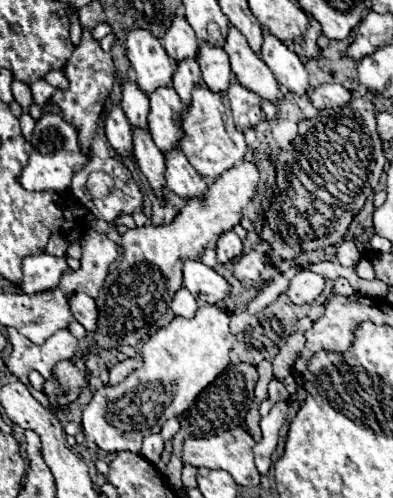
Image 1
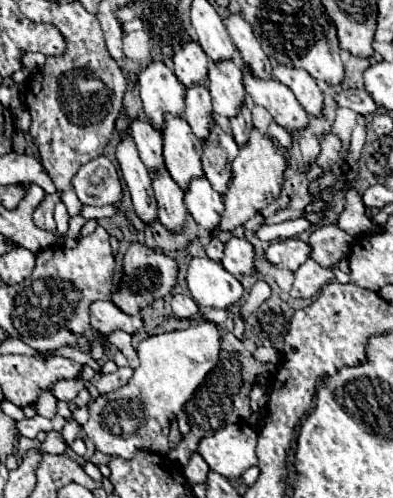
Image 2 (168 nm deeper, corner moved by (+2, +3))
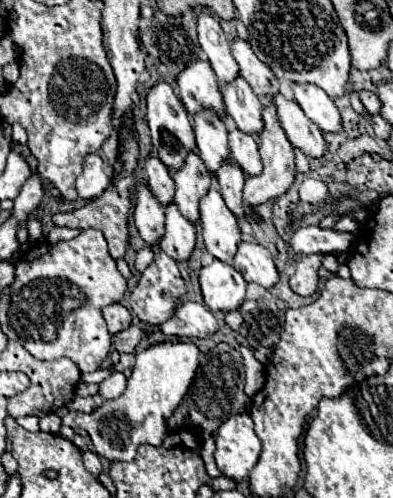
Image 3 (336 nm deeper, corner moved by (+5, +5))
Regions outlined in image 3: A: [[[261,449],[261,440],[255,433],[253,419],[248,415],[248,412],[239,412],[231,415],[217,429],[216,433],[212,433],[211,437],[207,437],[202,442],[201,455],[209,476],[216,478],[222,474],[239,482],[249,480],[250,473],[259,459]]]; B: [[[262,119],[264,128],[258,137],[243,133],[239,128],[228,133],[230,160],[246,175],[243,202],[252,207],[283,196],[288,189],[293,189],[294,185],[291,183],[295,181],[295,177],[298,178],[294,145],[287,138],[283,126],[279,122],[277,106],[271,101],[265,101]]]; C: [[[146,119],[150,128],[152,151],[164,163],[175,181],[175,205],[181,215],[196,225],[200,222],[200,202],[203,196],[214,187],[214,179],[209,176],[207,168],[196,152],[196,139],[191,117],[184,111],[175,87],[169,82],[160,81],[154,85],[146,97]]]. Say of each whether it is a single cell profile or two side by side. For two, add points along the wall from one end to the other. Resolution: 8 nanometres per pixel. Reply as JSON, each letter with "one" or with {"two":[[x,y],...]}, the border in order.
{"A":{"two":[[215,433],[213,457],[216,467],[222,473]]},"B":{"two":[[257,137],[257,149],[262,163],[262,171],[246,178]]},"C":{"two":[[195,152],[192,151],[186,157],[182,167],[172,174]]}}

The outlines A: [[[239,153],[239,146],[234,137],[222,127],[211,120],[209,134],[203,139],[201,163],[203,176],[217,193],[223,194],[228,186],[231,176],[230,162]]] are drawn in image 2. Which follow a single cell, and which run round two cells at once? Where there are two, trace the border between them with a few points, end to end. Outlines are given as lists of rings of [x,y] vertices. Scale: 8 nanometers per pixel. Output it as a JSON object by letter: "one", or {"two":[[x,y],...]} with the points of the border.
{"A":"one"}

